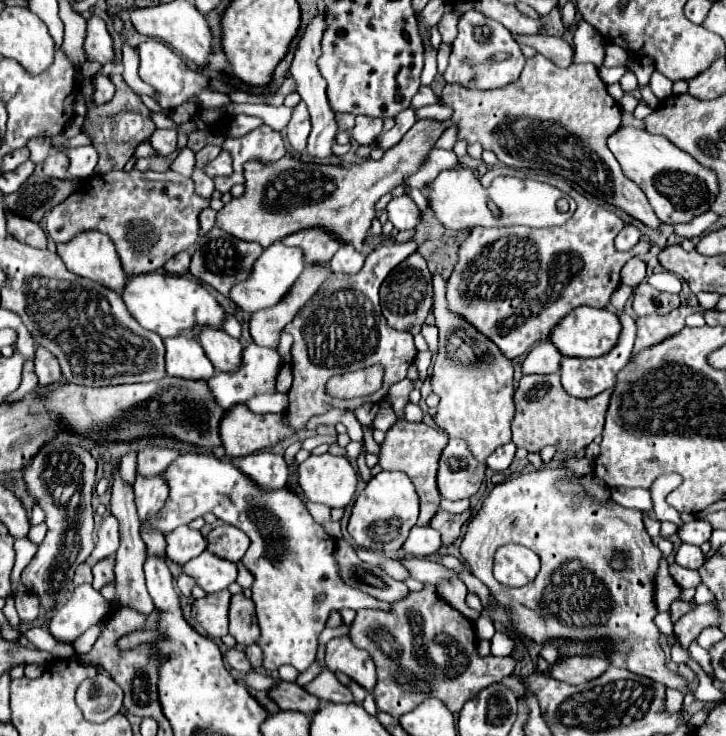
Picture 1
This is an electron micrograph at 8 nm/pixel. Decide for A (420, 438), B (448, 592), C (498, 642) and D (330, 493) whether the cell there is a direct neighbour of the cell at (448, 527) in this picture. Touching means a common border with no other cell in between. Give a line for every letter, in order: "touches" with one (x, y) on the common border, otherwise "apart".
A: touches (433, 516)
B: apart
C: apart
D: apart

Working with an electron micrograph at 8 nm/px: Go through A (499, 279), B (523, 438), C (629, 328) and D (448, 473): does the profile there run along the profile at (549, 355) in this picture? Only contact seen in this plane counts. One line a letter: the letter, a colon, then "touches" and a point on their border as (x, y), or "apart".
A: touches (536, 345)
B: touches (541, 374)
C: touches (560, 364)
D: apart

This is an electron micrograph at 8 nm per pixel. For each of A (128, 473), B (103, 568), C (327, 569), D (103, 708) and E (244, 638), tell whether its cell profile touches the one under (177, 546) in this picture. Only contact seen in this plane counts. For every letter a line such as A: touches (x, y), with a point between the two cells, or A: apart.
A: apart
B: apart
C: touches (177, 527)
D: apart
E: apart

